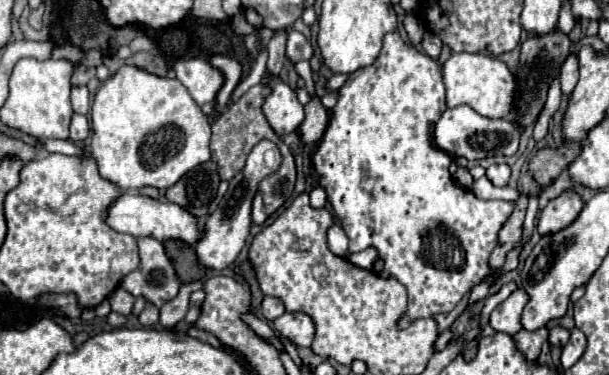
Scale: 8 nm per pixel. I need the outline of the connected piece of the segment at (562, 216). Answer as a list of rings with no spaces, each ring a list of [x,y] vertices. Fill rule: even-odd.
[[[563,190],[557,198],[549,200],[549,204],[543,208],[537,230],[541,236],[559,232],[561,228],[569,226],[581,212],[583,198],[575,190]]]

